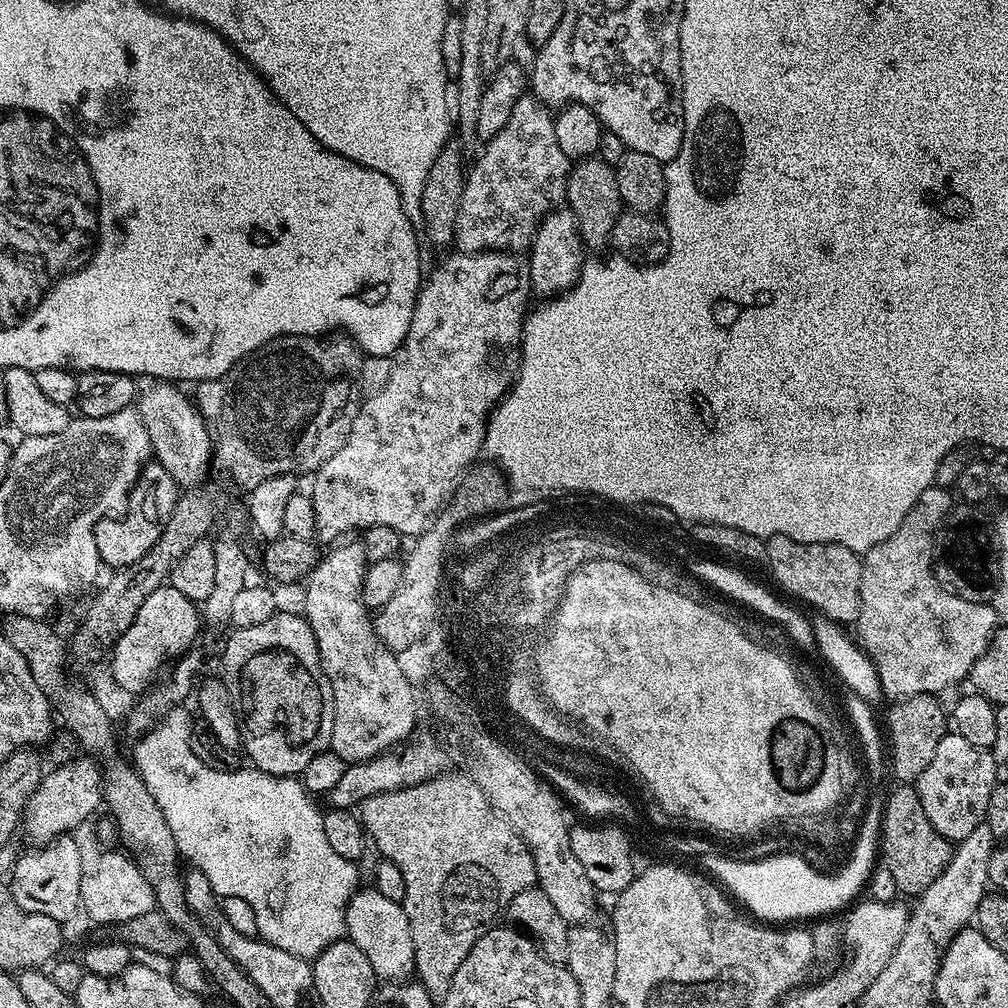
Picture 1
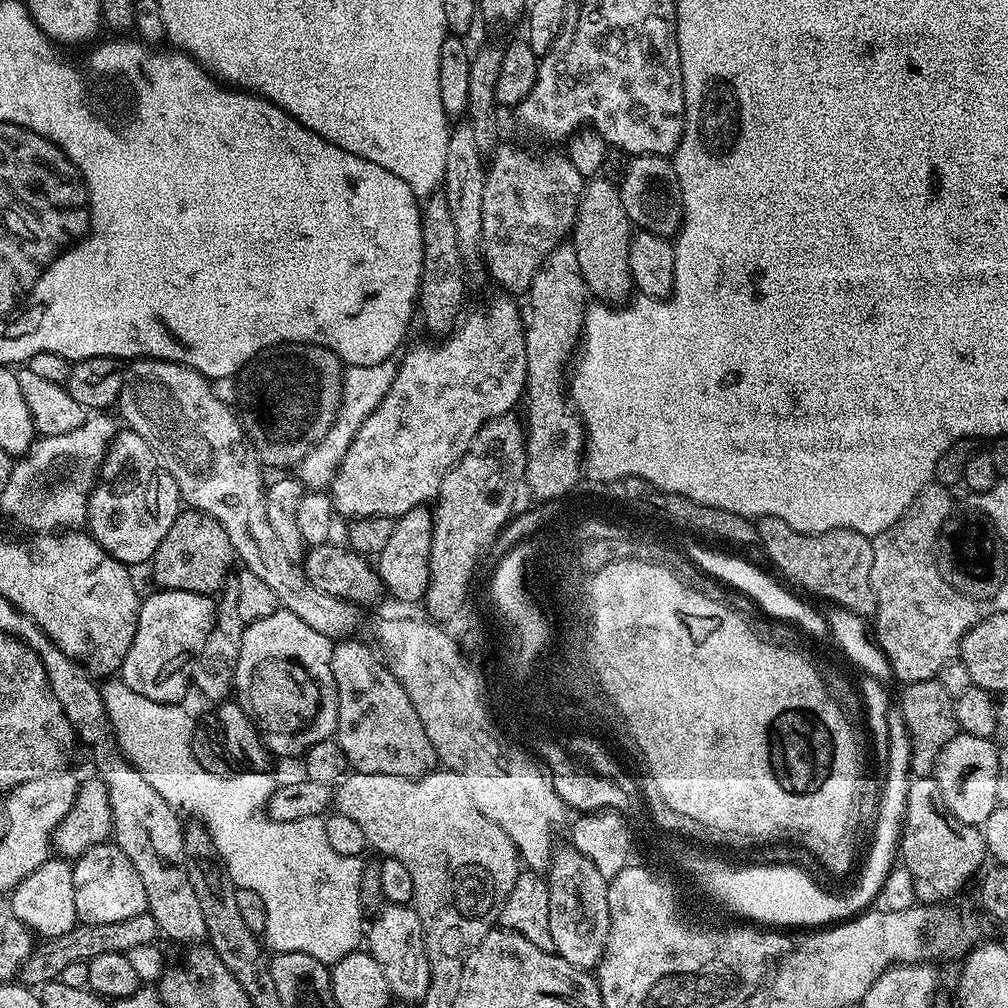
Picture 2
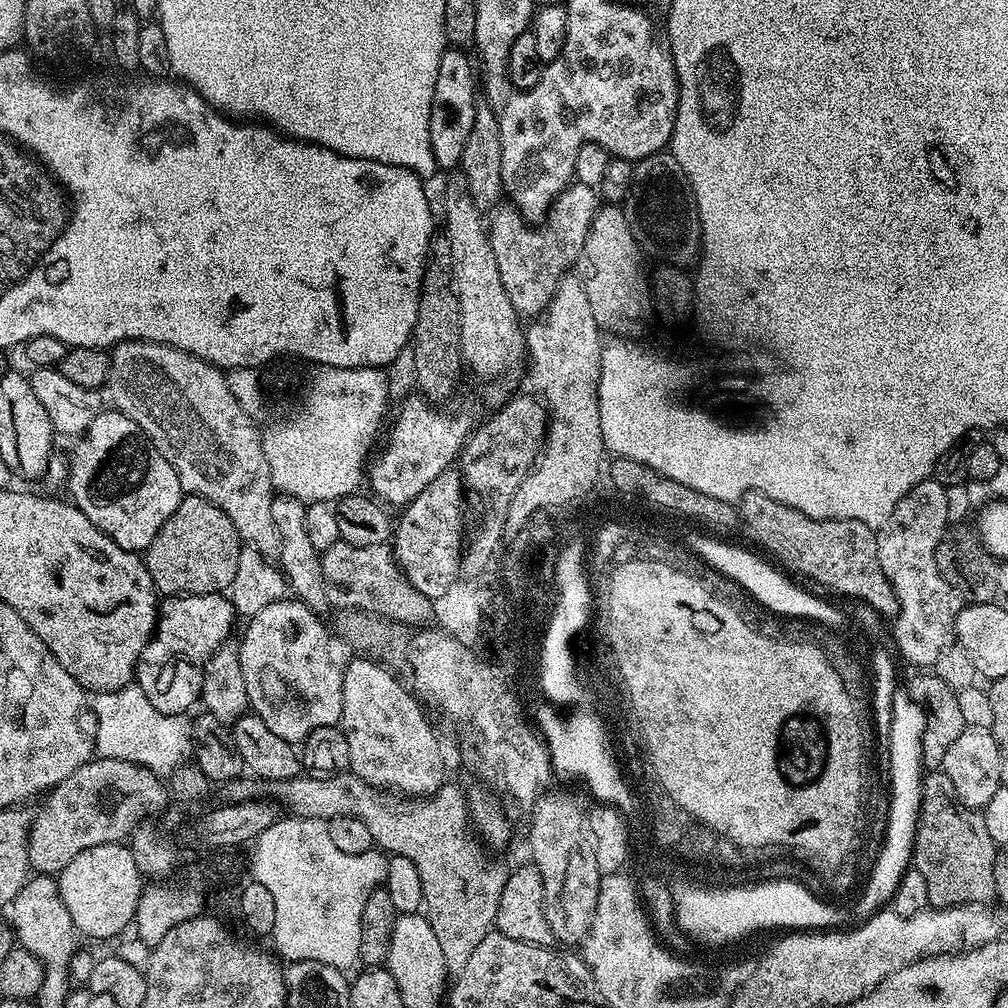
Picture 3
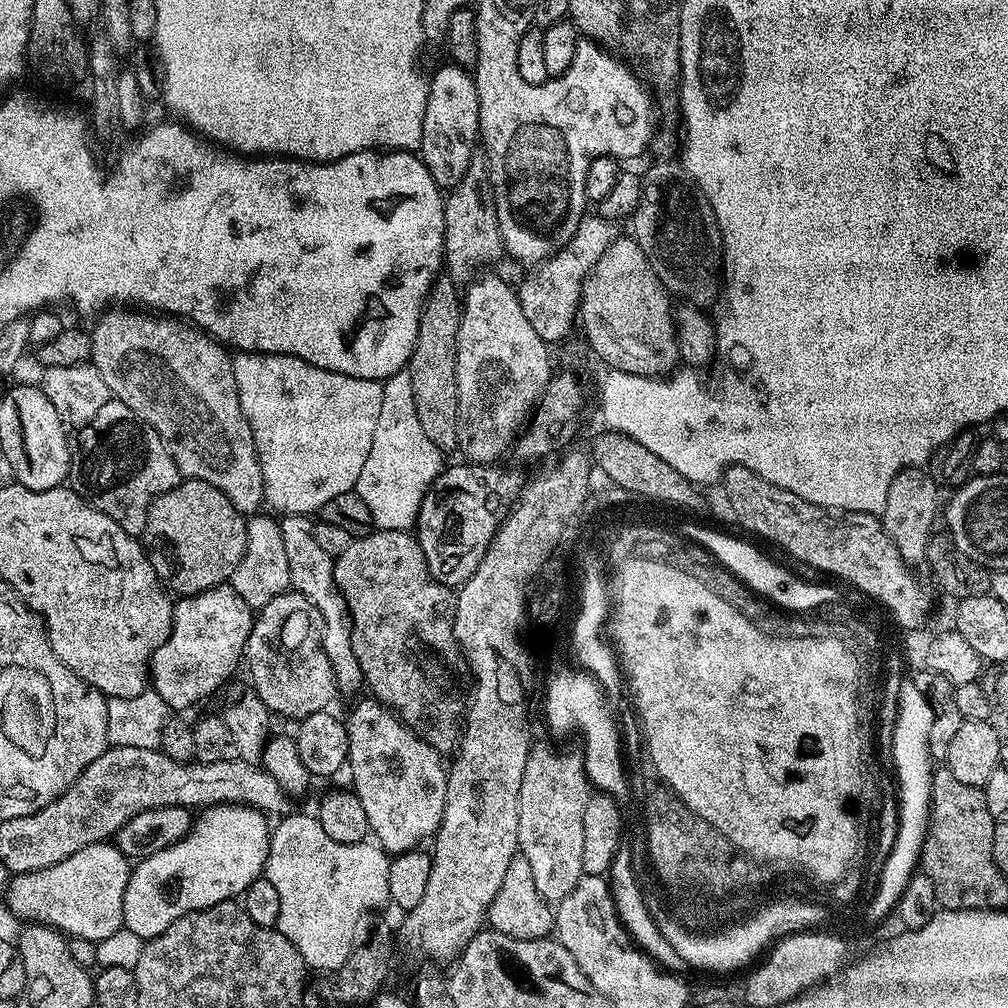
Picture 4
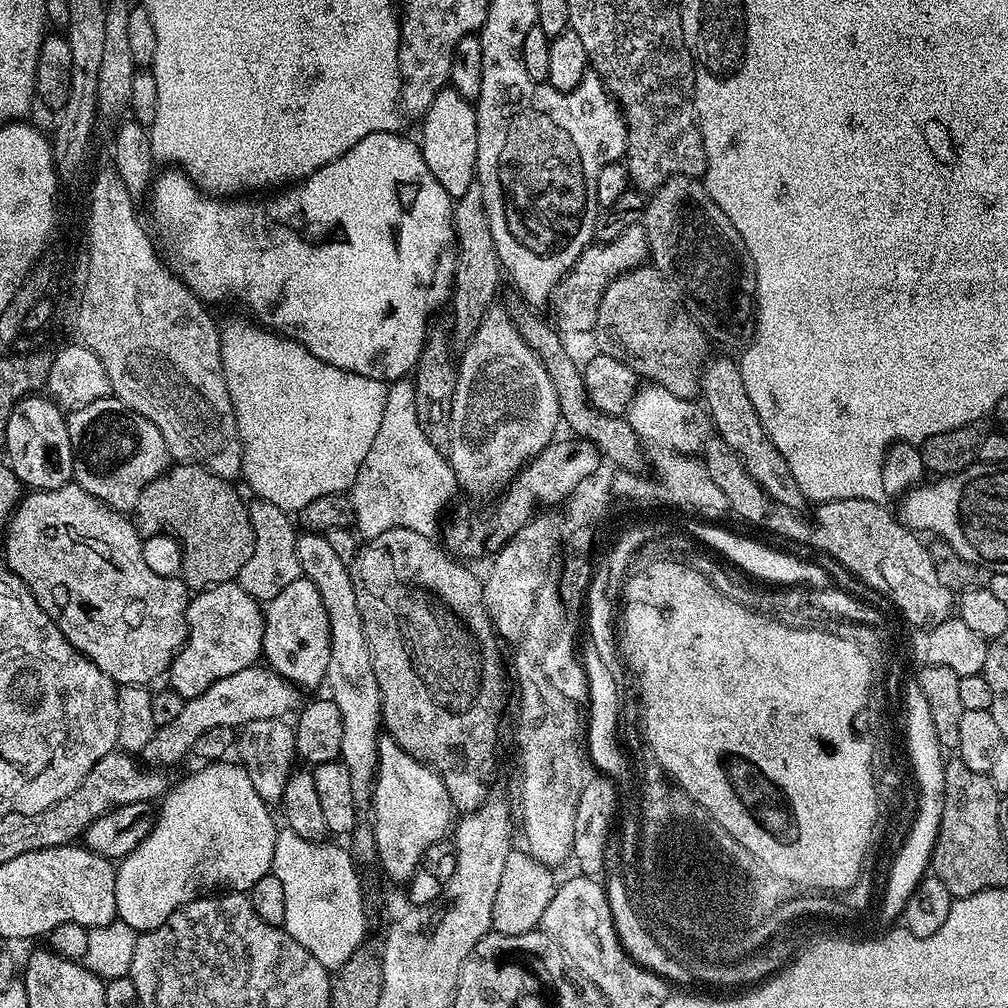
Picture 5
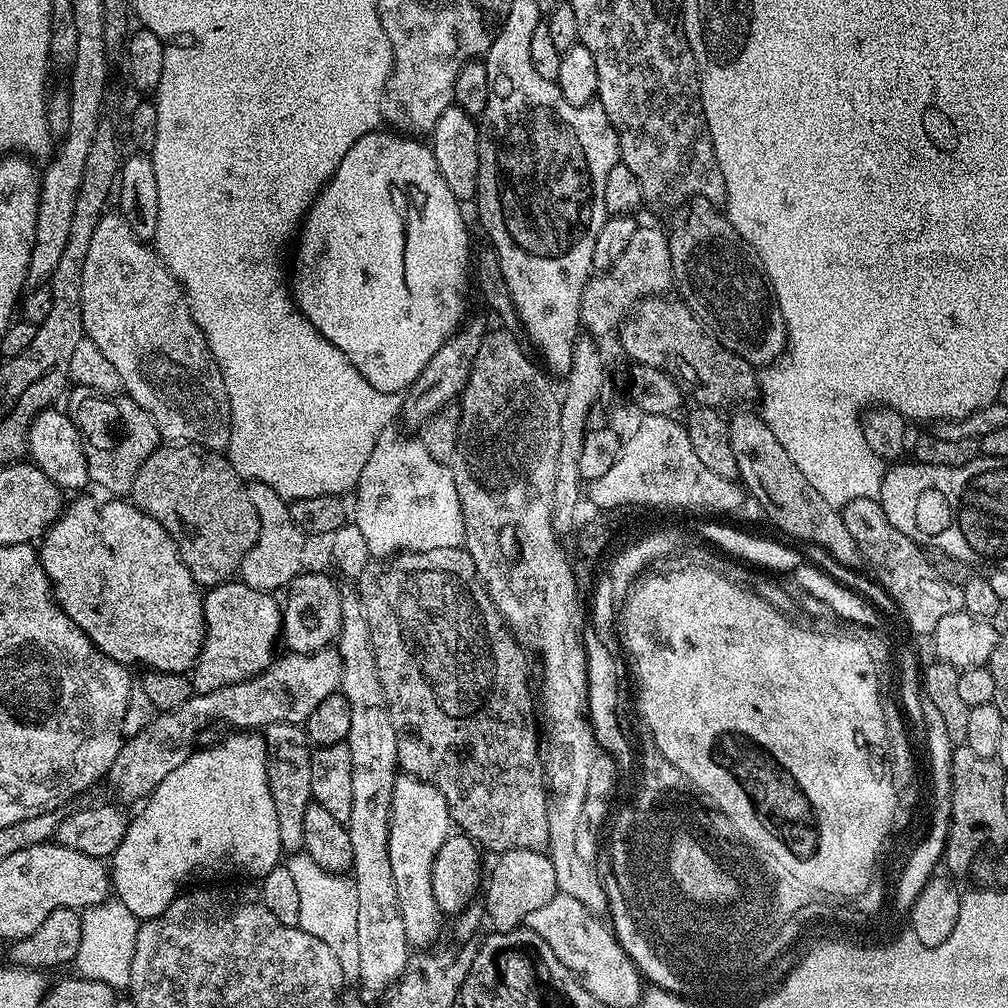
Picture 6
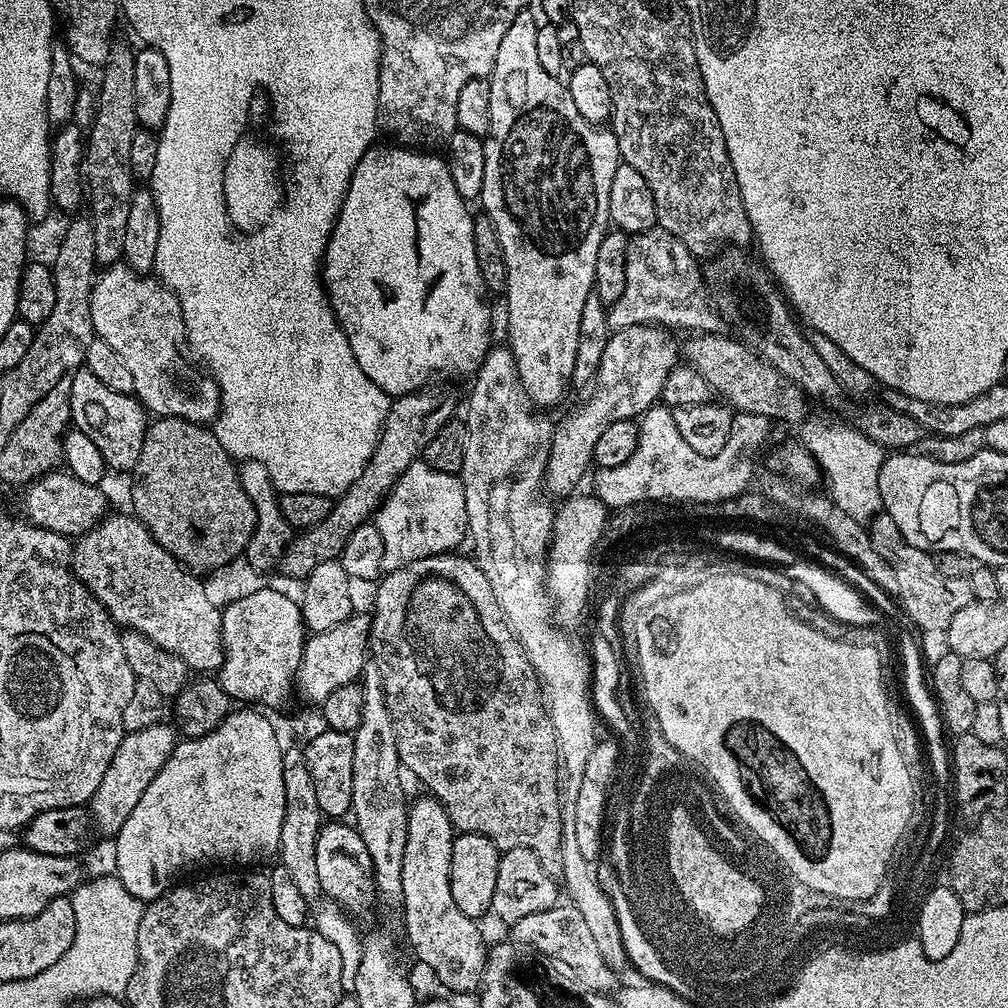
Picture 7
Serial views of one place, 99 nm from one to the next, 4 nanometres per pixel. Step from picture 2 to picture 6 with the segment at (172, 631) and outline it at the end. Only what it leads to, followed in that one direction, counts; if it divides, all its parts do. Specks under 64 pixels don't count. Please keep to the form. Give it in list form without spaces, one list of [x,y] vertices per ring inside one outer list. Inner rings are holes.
[[[229,582],[209,587],[203,598],[204,649],[190,673],[197,693],[249,680],[272,665],[277,655],[276,640],[278,644],[282,636],[282,604],[273,593],[254,590],[242,582]]]

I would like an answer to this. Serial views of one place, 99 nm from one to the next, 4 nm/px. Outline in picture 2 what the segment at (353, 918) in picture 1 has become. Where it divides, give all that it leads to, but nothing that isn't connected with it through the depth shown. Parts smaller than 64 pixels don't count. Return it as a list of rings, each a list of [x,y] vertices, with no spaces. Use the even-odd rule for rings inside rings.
[[[388,904],[380,910],[367,925],[366,950],[374,962],[382,966],[382,974],[386,974],[386,982],[390,982],[393,997],[397,1001],[423,1001],[424,995],[430,990],[430,961],[426,954],[424,927],[416,909],[402,904]]]

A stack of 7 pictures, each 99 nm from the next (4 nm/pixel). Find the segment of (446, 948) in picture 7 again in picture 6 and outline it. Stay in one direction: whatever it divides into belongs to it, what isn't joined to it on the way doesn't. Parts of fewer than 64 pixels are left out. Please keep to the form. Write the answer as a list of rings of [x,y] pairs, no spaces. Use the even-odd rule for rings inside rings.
[[[407,774],[397,775],[392,795],[392,813],[390,814],[390,870],[394,870],[394,886],[398,886],[398,902],[402,906],[402,926],[406,926],[406,938],[409,945],[416,950],[424,950],[435,945],[440,936],[440,927],[446,920],[445,913],[441,912],[438,902],[434,900],[434,886],[430,886],[430,876],[434,866],[434,858],[446,842],[453,827],[452,816],[448,813],[446,798],[425,780]]]

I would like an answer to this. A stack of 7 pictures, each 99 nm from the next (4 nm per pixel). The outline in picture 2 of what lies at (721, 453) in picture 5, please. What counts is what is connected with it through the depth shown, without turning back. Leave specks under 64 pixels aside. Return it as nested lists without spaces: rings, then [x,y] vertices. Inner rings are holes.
[[[766,516],[758,524],[758,544],[764,547],[765,554],[789,585],[801,584],[806,591],[821,596],[824,602],[848,608],[863,618],[875,613],[876,599],[870,582],[874,550],[869,537],[845,528],[805,534],[782,522],[782,518]]]

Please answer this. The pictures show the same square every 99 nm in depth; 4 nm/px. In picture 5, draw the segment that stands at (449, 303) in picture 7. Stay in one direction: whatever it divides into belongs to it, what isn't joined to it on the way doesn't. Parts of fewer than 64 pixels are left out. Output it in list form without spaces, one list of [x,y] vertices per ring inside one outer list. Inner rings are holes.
[[[400,132],[366,134],[366,138],[362,138],[362,142],[346,150],[346,154],[322,166],[314,174],[293,183],[289,188],[292,188],[289,192],[280,190],[269,195],[272,197],[262,201],[261,204],[256,198],[217,198],[200,191],[184,172],[164,170],[161,176],[159,173],[153,179],[150,187],[153,224],[151,227],[154,229],[159,247],[166,253],[166,260],[172,271],[199,300],[212,306],[222,303],[224,299],[241,300],[261,325],[271,326],[275,331],[291,336],[293,340],[306,346],[306,350],[310,350],[314,358],[322,358],[322,362],[330,366],[338,366],[347,372],[385,382],[405,379],[415,369],[420,351],[423,350],[430,329],[428,319],[431,318],[432,312],[438,311],[443,304],[445,307],[452,295],[456,265],[456,231],[452,225],[454,207],[452,197],[446,194],[446,190],[442,190],[438,178],[430,174],[430,166],[426,166],[426,158],[422,158],[419,143],[415,139],[407,140]]]

